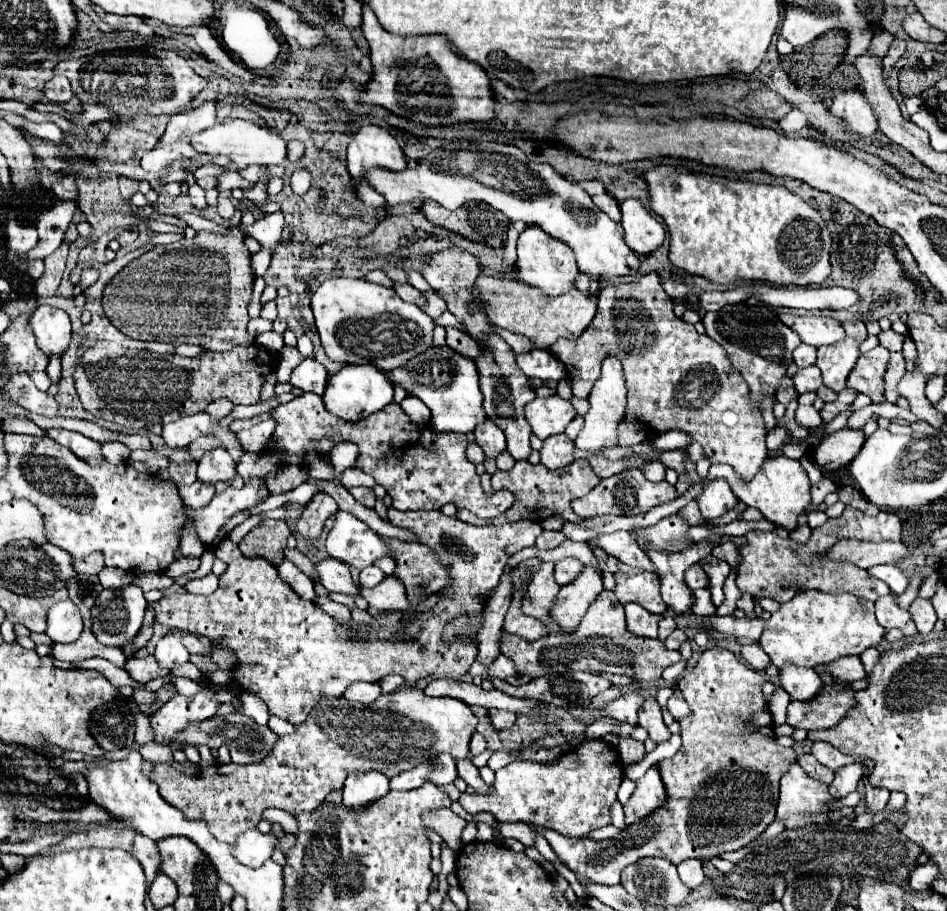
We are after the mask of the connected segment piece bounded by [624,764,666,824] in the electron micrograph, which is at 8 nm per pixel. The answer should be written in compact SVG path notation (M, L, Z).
M654 764L638 782L636 792L632 798L624 804L626 824L640 822L654 810L662 808L666 802L666 786L662 784L662 776L658 772L658 764Z

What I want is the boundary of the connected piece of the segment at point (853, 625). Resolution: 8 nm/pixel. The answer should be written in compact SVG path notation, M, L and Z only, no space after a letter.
M808 590L796 594L790 602L784 602L780 610L766 620L758 642L778 670L788 664L812 668L816 664L830 664L842 656L860 656L866 648L878 646L884 632L886 630L874 616L874 602L850 594L834 596Z

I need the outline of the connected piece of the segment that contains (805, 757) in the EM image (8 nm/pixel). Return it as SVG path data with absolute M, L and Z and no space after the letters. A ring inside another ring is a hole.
M810 752L798 756L798 764L804 768L804 772L806 772L810 778L814 778L814 780L818 780L818 782L830 784L830 782L834 780L834 772L832 772L830 768L822 766Z

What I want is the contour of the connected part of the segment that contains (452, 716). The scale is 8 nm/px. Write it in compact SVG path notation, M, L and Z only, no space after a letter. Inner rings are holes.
M402 688L392 694L382 694L372 704L362 702L350 702L346 698L338 700L322 700L314 712L310 712L308 720L300 726L296 726L296 732L290 736L282 736L270 756L258 764L252 766L240 766L240 764L228 764L228 766L208 766L200 770L198 776L188 778L182 772L174 770L168 764L158 764L152 772L150 780L158 784L160 796L172 804L174 808L182 810L186 818L190 820L204 820L210 828L210 832L226 844L234 844L236 838L250 828L256 828L262 820L262 812L266 808L280 808L290 812L292 816L298 816L302 812L312 812L318 808L318 804L324 802L324 798L344 788L346 776L354 772L368 772L378 770L388 778L398 776L400 772L412 770L420 762L432 760L438 754L450 754L454 760L468 756L468 744L472 734L476 732L478 718L472 714L468 704L462 704L462 700L454 698L430 698L424 696L418 688Z

